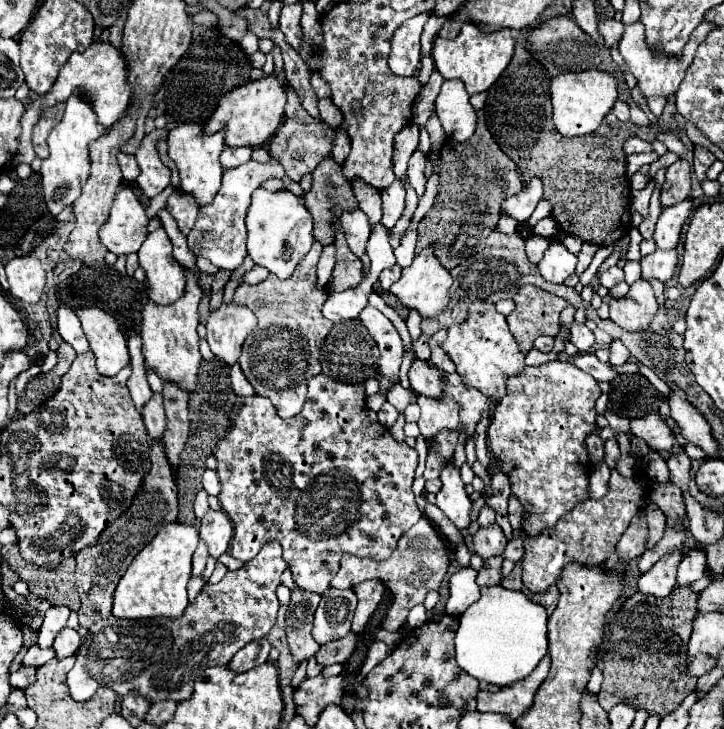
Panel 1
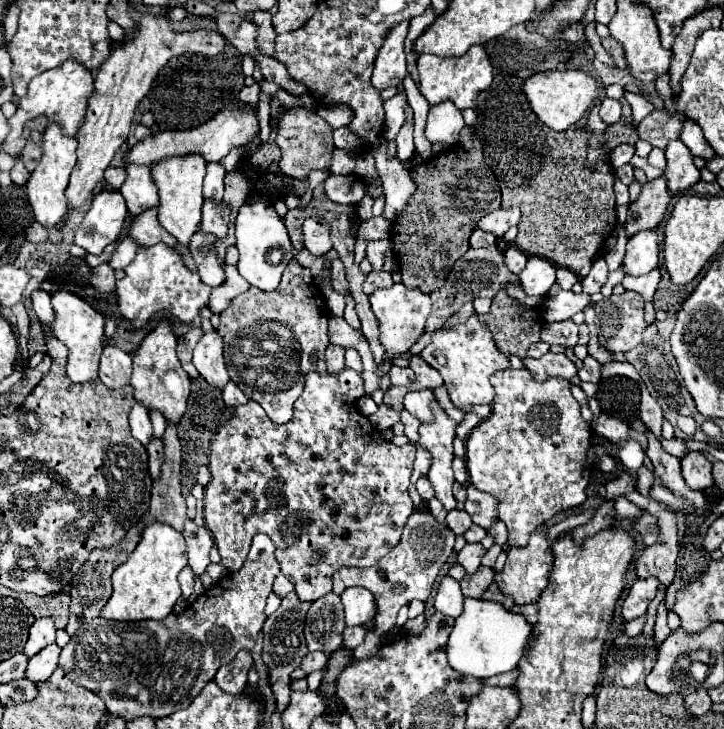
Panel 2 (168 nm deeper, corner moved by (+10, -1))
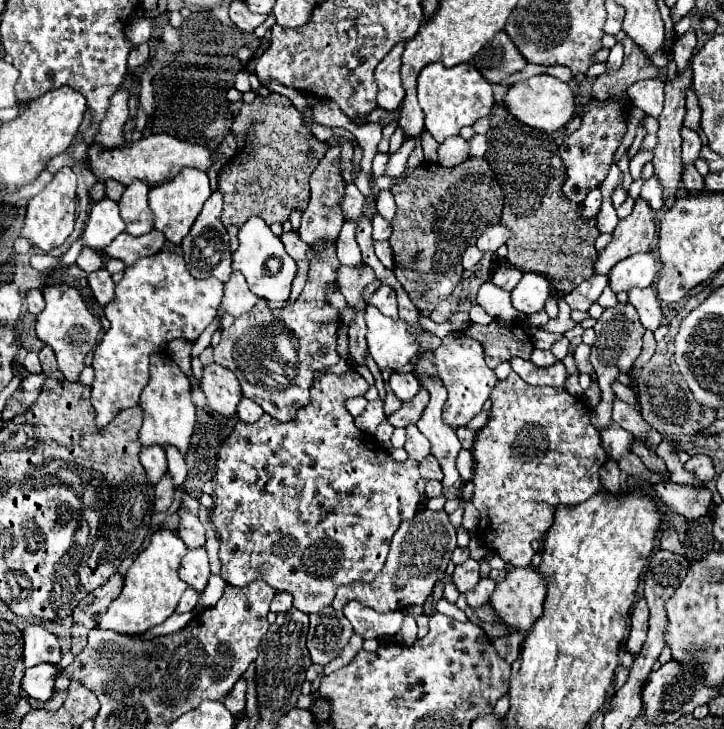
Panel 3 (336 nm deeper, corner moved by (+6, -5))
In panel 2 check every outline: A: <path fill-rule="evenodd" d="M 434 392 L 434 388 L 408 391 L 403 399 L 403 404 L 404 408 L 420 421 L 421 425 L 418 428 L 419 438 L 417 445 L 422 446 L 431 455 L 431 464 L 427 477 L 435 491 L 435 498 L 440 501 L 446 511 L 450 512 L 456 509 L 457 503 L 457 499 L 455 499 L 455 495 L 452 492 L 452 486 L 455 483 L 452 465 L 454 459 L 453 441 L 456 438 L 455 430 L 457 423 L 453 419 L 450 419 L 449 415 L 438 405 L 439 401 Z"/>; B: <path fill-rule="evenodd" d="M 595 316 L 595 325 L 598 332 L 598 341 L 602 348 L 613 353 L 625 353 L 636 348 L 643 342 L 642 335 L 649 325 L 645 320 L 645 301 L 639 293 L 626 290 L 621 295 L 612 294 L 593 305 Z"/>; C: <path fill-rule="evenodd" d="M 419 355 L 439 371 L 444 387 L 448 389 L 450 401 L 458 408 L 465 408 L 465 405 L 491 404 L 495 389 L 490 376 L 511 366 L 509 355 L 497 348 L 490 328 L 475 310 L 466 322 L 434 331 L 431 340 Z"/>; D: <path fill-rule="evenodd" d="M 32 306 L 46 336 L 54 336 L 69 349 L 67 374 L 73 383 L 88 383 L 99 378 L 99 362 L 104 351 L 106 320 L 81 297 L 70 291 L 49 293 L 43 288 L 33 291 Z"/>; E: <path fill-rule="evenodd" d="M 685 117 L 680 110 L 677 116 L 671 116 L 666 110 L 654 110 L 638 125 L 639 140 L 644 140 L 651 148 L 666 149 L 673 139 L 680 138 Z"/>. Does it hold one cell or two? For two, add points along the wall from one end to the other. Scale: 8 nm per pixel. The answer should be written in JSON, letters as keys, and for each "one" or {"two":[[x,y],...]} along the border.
{"A":{"two":[[437,405],[434,403],[431,406],[432,420],[421,424]]},"B":"one","C":"one","D":{"two":[[51,293],[50,304],[55,314],[50,328],[53,335]]},"E":"one"}

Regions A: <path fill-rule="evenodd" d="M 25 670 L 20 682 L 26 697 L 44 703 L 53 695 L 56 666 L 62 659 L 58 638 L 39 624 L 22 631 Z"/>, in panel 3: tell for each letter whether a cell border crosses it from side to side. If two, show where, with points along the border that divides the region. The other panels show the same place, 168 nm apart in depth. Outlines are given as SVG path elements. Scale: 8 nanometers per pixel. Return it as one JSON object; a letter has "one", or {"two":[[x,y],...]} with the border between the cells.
{"A":{"two":[[55,666],[50,662],[40,662],[25,668]]}}

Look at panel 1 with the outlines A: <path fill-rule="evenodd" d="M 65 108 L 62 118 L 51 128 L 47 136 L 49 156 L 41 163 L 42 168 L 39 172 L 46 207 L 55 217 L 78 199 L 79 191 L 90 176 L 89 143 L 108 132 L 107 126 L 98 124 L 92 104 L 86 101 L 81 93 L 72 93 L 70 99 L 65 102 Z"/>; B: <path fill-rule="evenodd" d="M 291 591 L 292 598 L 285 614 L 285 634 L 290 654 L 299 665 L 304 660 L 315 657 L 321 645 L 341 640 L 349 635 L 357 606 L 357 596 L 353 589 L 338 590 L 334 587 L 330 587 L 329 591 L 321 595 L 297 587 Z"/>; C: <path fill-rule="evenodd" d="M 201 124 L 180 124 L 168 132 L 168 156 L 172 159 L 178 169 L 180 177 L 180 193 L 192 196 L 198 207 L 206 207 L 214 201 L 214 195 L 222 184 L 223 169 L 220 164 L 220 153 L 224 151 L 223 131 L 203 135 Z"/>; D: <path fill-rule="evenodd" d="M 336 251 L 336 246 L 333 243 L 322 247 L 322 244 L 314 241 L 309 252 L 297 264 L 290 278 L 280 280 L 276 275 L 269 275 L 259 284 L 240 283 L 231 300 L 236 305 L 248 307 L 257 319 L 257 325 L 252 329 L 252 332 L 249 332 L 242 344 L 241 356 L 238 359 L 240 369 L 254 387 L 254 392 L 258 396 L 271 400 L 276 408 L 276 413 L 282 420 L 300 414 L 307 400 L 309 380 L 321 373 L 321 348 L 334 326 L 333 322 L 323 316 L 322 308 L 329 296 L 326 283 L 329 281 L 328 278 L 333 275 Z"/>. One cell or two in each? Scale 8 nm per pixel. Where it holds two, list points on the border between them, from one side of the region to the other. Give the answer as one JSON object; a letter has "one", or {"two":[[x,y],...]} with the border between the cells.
{"A":"one","B":{"two":[[321,595],[313,613],[310,630],[311,635],[321,644]]},"C":"one","D":{"two":[[323,247],[316,262],[316,283],[320,287],[327,288]]}}

